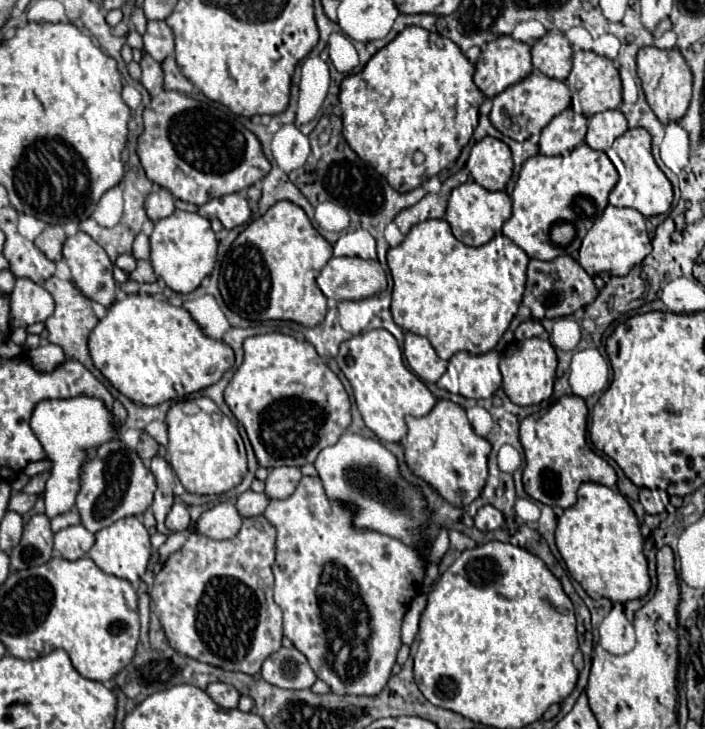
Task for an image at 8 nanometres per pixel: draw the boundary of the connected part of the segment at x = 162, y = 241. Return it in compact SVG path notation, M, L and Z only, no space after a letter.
M174 210L170 216L158 220L154 224L154 232L150 234L150 262L154 272L168 288L174 292L188 294L200 286L200 282L212 272L216 262L216 248L218 240L210 228L208 218L200 216L198 212L184 212Z

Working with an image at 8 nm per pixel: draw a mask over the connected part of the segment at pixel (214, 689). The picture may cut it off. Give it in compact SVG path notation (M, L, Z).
M214 682L206 688L206 694L222 708L236 708L238 706L238 700L240 700L240 694L234 686L230 684L224 684L224 682Z

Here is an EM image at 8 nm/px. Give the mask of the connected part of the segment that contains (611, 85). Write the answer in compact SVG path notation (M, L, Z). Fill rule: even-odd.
M576 52L570 76L562 82L566 82L566 86L572 92L568 108L572 108L576 114L594 116L604 110L614 110L622 102L622 84L616 66L612 64L610 58L598 56L594 52Z

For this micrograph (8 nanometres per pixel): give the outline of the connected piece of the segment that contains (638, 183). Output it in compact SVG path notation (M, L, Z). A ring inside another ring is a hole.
M632 128L626 130L620 138L606 152L611 162L614 164L619 180L610 192L610 204L612 206L626 206L638 210L644 218L652 218L658 214L664 214L672 206L672 184L666 178L666 174L658 168L654 162L652 150L650 150L650 134L644 128Z

